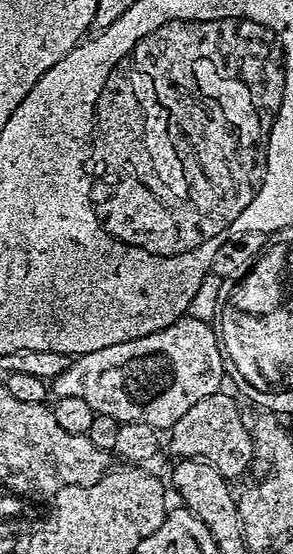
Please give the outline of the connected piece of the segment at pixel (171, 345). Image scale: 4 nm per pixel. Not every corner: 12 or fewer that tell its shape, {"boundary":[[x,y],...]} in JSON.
{"boundary":[[182,320],[78,355],[71,377],[117,422],[158,430],[223,364],[212,323]]}

